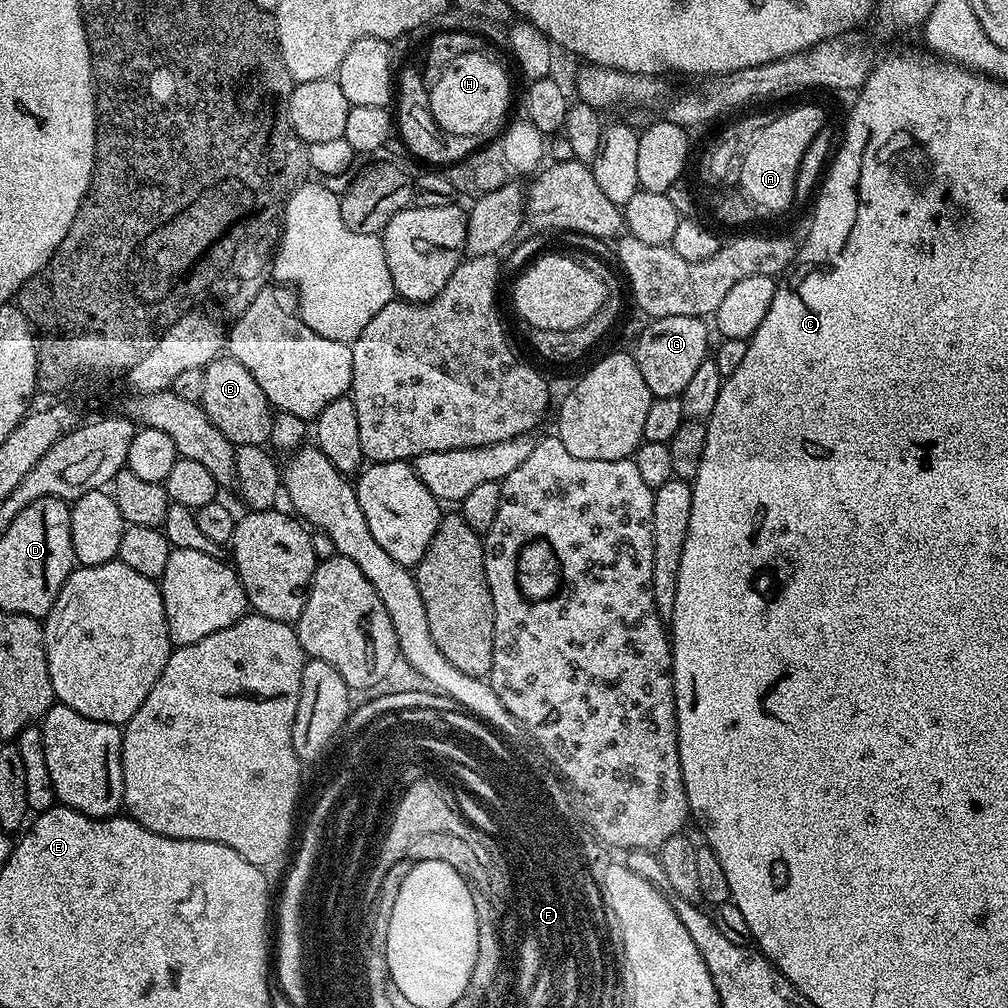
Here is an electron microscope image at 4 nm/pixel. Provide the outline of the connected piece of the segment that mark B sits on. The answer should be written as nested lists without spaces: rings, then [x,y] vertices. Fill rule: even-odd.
[[[221,354],[208,363],[204,369],[202,382],[202,398],[199,405],[214,424],[226,436],[232,445],[237,444],[268,444],[270,426],[274,409],[262,393],[258,382],[250,374],[246,366],[227,354]]]

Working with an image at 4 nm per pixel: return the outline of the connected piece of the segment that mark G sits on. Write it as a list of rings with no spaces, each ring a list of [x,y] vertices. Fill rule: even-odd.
[[[658,316],[641,330],[634,355],[653,397],[679,396],[698,366],[709,359],[708,328],[704,324],[707,323],[698,316]]]

